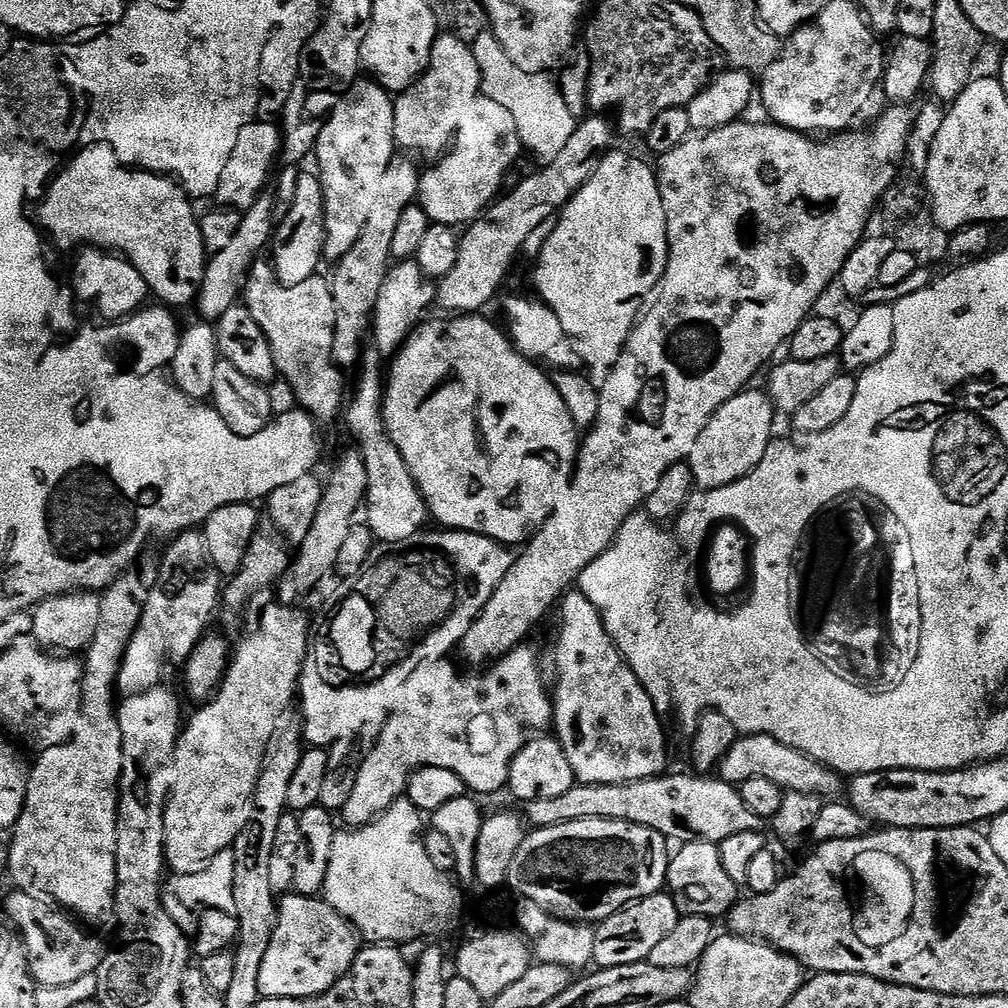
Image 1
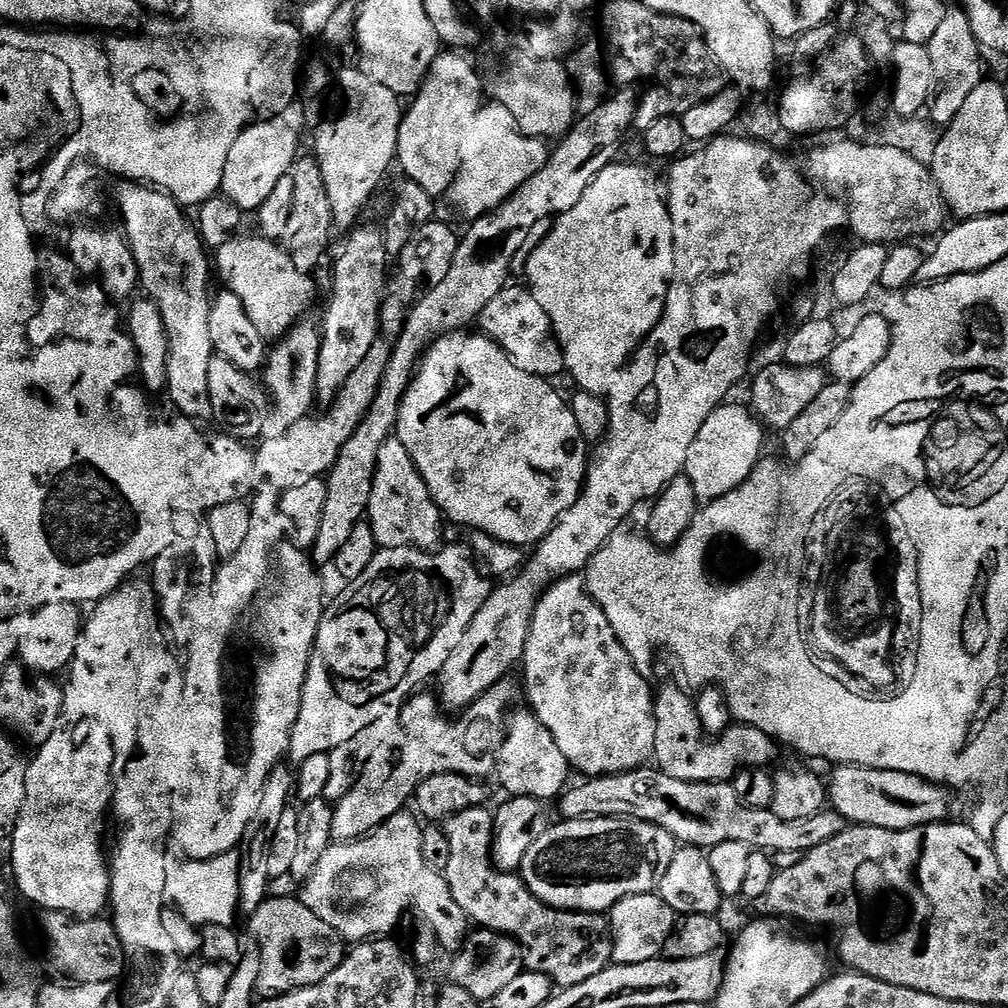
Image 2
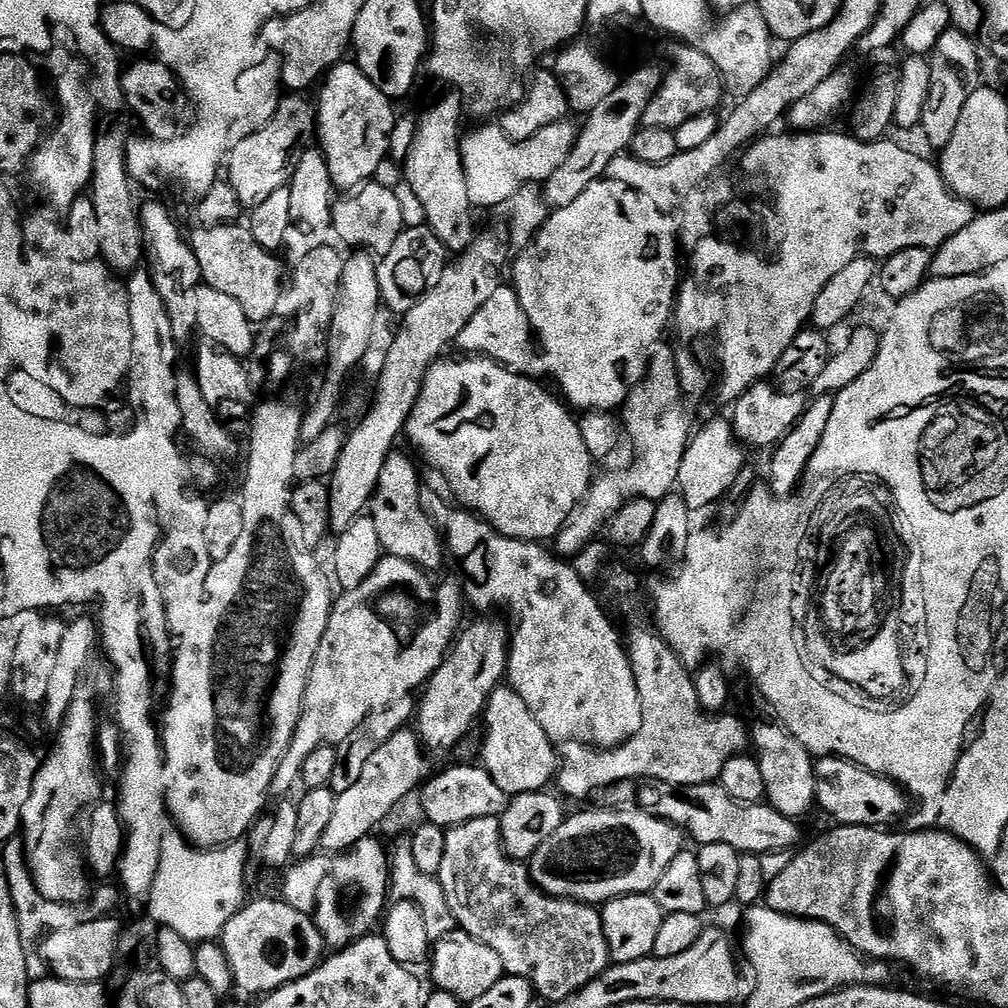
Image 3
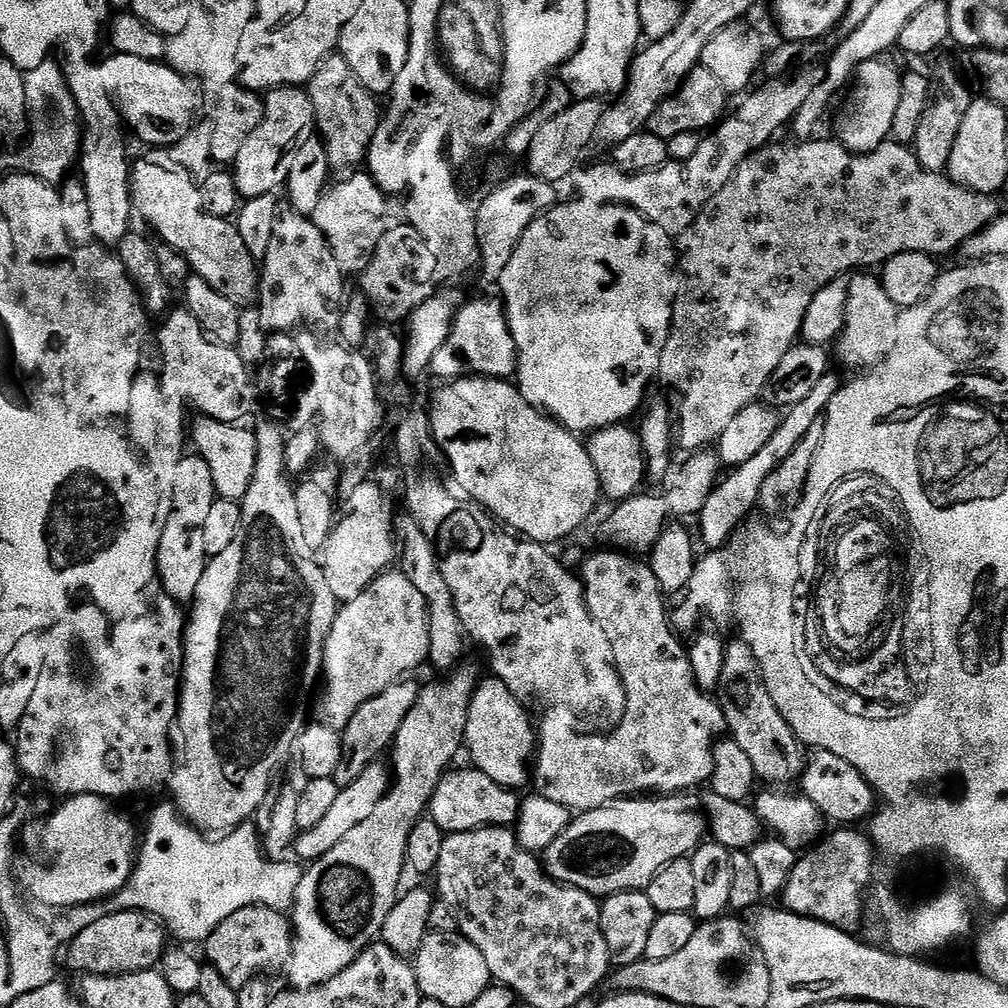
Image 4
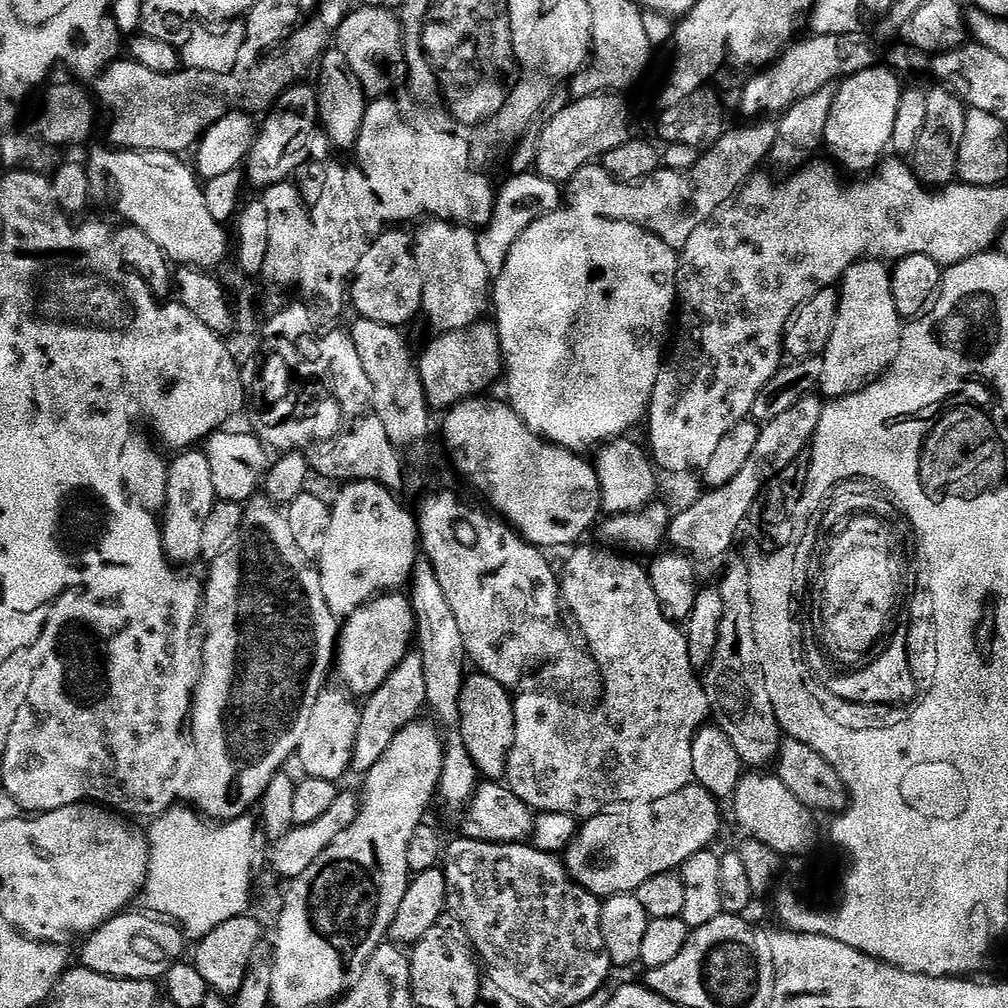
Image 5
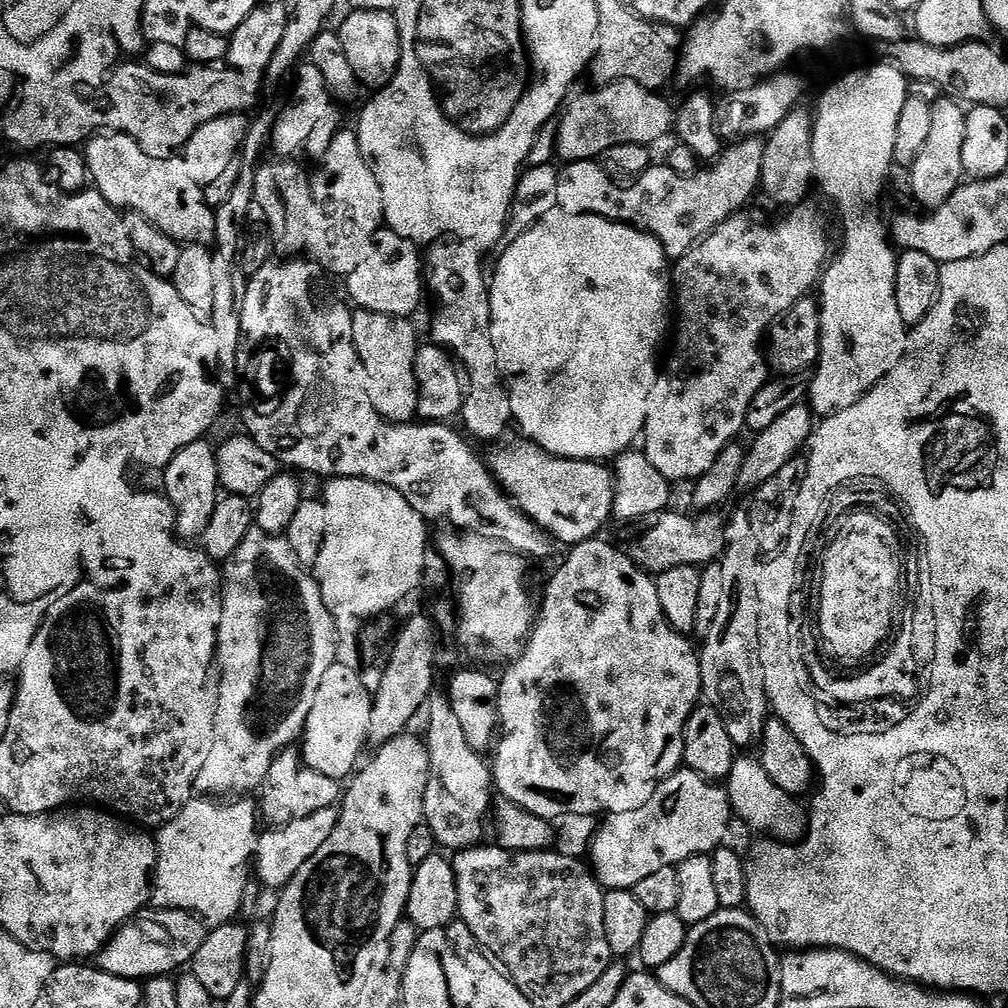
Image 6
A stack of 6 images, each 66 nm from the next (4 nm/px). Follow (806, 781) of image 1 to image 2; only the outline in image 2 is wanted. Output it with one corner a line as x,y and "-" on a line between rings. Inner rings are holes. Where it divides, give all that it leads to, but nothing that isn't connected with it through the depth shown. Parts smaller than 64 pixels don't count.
668,684
661,692
659,689
654,696
656,704
656,751
654,760
659,771
670,774
670,778
682,778
688,782
719,784
735,780
737,774
744,768
768,768
777,763
777,761
775,762
776,748
778,749
777,741
749,724
733,723
732,727
727,728
720,736
710,738
698,718
693,697
691,695
688,697
687,694
689,695
689,693
683,687
681,688
675,688
674,685

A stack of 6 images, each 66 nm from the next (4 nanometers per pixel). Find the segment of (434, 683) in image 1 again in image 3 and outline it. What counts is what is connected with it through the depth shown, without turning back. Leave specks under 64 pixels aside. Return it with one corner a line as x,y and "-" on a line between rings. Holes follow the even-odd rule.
415,731
396,732
385,744
370,754
370,762
350,790
339,793
334,802
334,814
322,833
320,848
331,854
344,854
360,840
369,839
372,832
408,795
415,793
430,775
425,749

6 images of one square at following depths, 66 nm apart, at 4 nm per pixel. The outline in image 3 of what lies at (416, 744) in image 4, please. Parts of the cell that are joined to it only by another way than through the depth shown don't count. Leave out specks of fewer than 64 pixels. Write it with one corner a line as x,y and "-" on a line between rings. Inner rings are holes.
476,620
472,625
465,627
463,631
455,637
454,643
448,653
445,656
442,663
438,666
438,670
434,670
434,674
428,679
428,683
423,685
422,693
424,692
424,697
421,698
420,704
418,700
418,711
414,716
414,728
420,737
420,743
425,749
431,750
433,748
436,752
448,752
468,731
472,728
472,723
479,721
481,719
484,707
488,705
488,699
493,690
501,687
502,681
505,679
508,670
508,645
510,643
510,628
509,625
504,625
500,620
-
369,838
358,841
350,854
337,855
333,860
336,861
327,865
321,885
317,888
314,919
318,930
324,936
325,945
329,949
339,950
369,935
375,929
372,927
381,923
390,900
390,852
389,849
384,849
376,838

